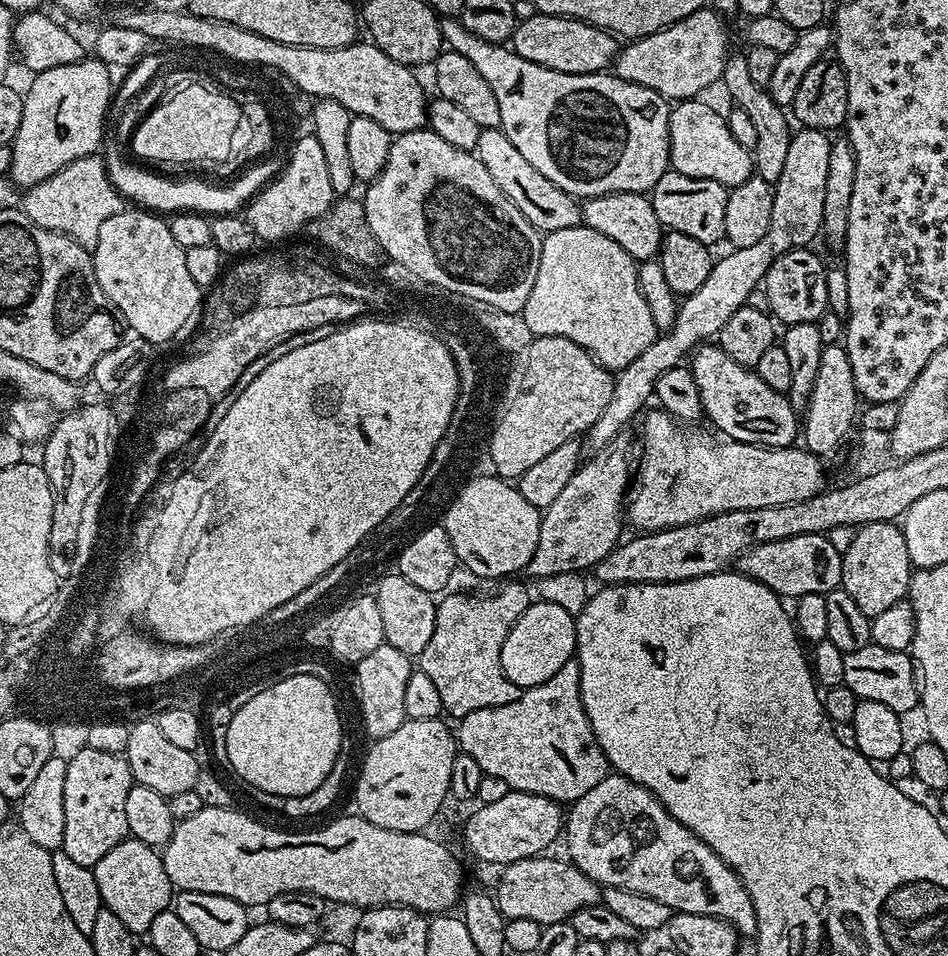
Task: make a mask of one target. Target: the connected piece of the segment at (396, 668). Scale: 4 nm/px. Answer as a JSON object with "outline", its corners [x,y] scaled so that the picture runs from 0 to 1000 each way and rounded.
{"outline":[[[404,674],[399,680],[382,688],[382,692],[373,696],[376,703],[376,732],[380,735],[380,753],[384,756],[384,766],[392,770],[393,775],[407,772],[420,764],[428,752],[426,735],[428,734],[428,713],[432,713],[432,705],[437,701],[436,691],[424,680],[416,680],[416,676]]]}

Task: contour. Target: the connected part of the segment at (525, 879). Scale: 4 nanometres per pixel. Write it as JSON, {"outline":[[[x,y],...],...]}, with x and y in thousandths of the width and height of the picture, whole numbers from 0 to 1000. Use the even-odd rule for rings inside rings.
{"outline":[[[571,893],[560,895],[554,900],[547,900],[541,904],[531,905],[527,916],[527,926],[521,930],[521,938],[528,956],[534,963],[542,960],[560,960],[561,963],[569,967],[578,968],[582,965],[593,965],[602,963],[607,954],[614,952],[618,948],[627,948],[634,945],[635,929],[634,926],[628,925],[614,910],[610,910],[608,905],[598,899],[585,900],[582,893]]]}

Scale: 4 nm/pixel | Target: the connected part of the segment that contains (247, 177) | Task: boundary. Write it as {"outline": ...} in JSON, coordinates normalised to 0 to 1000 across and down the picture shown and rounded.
{"outline":[[[116,146],[111,150],[108,166],[113,174],[114,184],[118,194],[134,210],[141,209],[147,217],[167,223],[185,224],[189,221],[208,221],[212,225],[231,226],[242,225],[252,221],[263,209],[269,205],[282,191],[290,187],[299,175],[292,171],[278,173],[276,176],[259,178],[255,184],[245,192],[228,195],[226,190],[216,188],[201,188],[200,190],[184,190],[181,187],[167,186],[158,182],[155,175],[141,173],[129,165],[130,155],[123,147]]]}

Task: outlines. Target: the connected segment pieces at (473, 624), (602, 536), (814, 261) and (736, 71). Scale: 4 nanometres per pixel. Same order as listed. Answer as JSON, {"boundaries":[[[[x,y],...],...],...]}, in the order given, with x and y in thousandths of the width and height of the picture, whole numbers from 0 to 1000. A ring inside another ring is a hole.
{"boundaries":[[[[544,609],[528,610],[528,615],[516,623],[469,622],[469,628],[461,631],[458,664],[449,672],[449,680],[443,682],[441,699],[458,712],[468,745],[478,751],[517,738],[534,738],[534,734],[549,729],[551,721],[542,718],[530,701],[530,672],[534,672],[542,651],[551,646],[559,624],[551,612],[540,610]]],[[[642,467],[636,469],[635,472],[621,476],[619,480],[613,484],[612,490],[605,496],[605,500],[601,500],[601,504],[597,504],[597,509],[593,513],[593,517],[589,517],[589,521],[584,521],[584,525],[580,525],[580,529],[573,532],[570,542],[570,553],[568,554],[568,571],[563,575],[563,584],[559,584],[557,593],[555,595],[556,601],[561,601],[562,605],[572,603],[579,603],[580,600],[593,600],[594,598],[610,598],[613,600],[628,595],[629,591],[635,588],[635,584],[642,582],[650,573],[650,570],[655,568],[656,560],[654,561],[654,544],[656,548],[656,537],[660,531],[660,516],[665,509],[665,490],[662,494],[662,477],[656,470],[650,469],[651,467]]],[[[855,258],[833,262],[808,282],[804,298],[804,306],[810,313],[808,322],[824,340],[860,339],[873,325],[871,276],[865,273],[863,265],[857,263]]],[[[785,56],[769,58],[768,64],[764,67],[763,88],[765,94],[768,95],[769,103],[773,105],[771,108],[777,113],[787,115],[787,119],[791,122],[791,129],[797,134],[800,144],[791,157],[796,183],[803,184],[809,192],[818,194],[820,186],[825,183],[829,161],[833,157],[833,149],[838,141],[832,118],[826,112],[818,109],[816,103],[810,97],[807,89],[794,86],[789,70],[787,70],[787,58]]]]}

